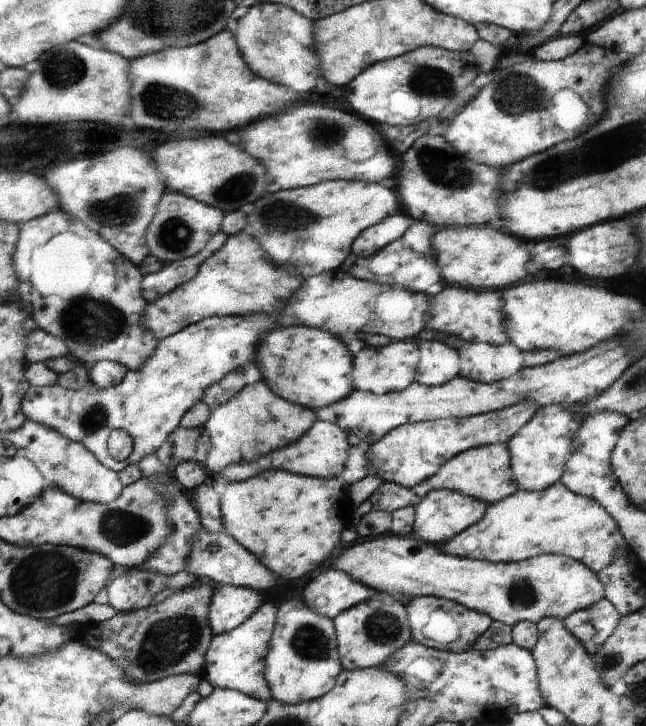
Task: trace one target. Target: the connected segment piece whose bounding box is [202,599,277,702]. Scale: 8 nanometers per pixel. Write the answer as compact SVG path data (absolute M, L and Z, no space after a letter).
M269 599L252 614L242 625L230 633L213 635L206 651L206 662L202 676L216 688L232 689L242 694L268 702L271 699L270 689L264 678L266 654L270 648L270 638L276 626L277 607Z

